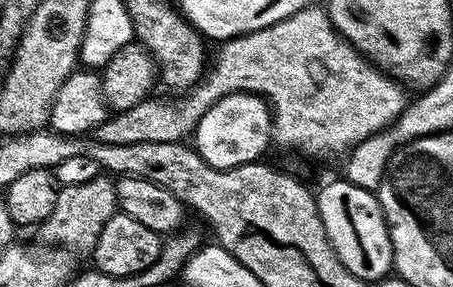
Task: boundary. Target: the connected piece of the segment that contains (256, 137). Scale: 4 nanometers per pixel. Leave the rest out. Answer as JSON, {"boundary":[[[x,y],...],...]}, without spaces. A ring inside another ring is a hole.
{"boundary":[[[233,93],[215,103],[206,114],[200,119],[200,123],[192,134],[193,148],[208,163],[217,169],[231,169],[247,165],[259,160],[262,152],[272,145],[272,109],[263,98],[256,93]]]}

